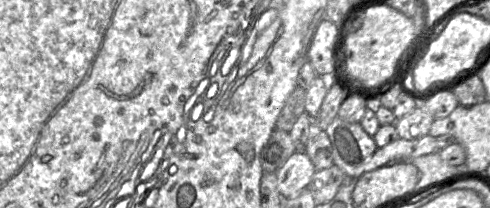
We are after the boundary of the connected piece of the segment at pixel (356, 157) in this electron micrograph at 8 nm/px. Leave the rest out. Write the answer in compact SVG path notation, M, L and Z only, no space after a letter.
M338 116L323 129L327 133L332 145L334 165L338 166L347 178L358 178L364 173L363 166L378 148L373 136L363 129L360 122L348 122Z

